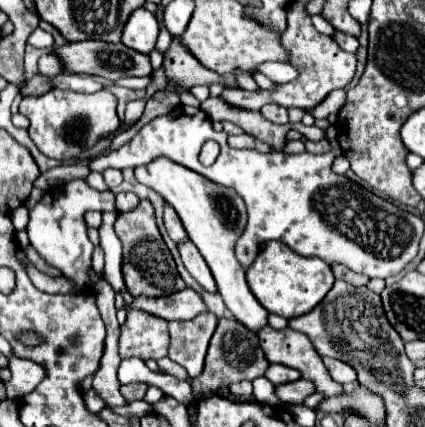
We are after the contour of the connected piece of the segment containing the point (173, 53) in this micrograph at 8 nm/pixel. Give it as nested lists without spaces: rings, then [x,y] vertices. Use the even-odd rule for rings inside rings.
[[[178,38],[172,40],[172,46],[168,48],[168,52],[164,54],[164,62],[162,68],[166,72],[166,78],[172,78],[176,82],[180,82],[180,86],[184,88],[192,88],[196,84],[212,84],[218,82],[222,86],[238,86],[232,74],[220,76],[208,68],[204,68],[180,42]]]

